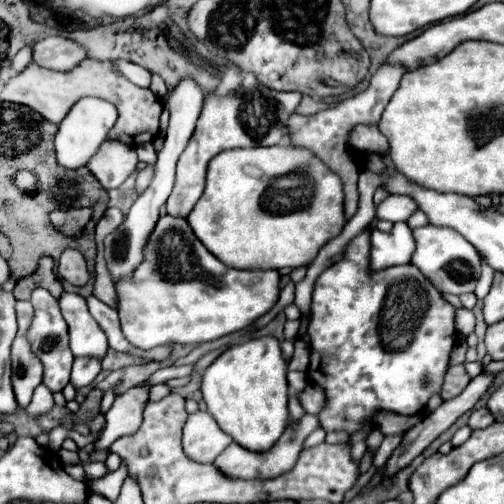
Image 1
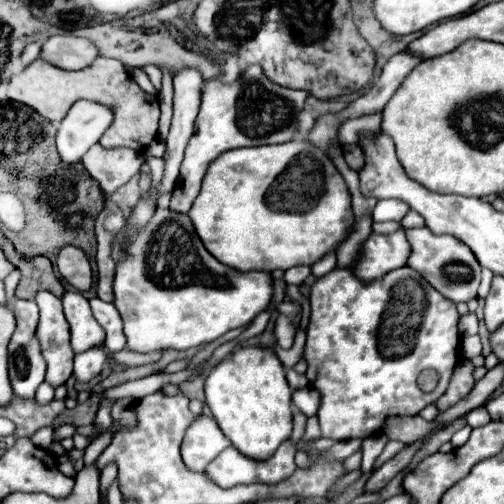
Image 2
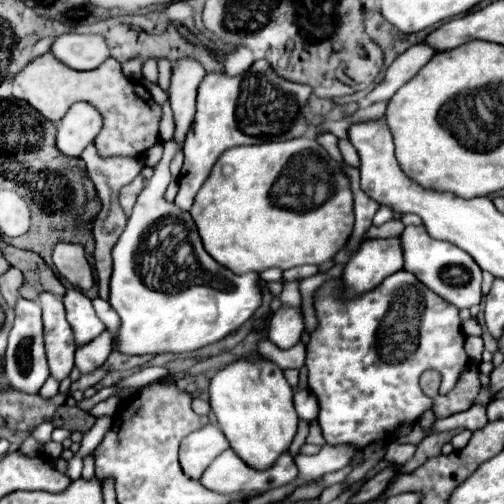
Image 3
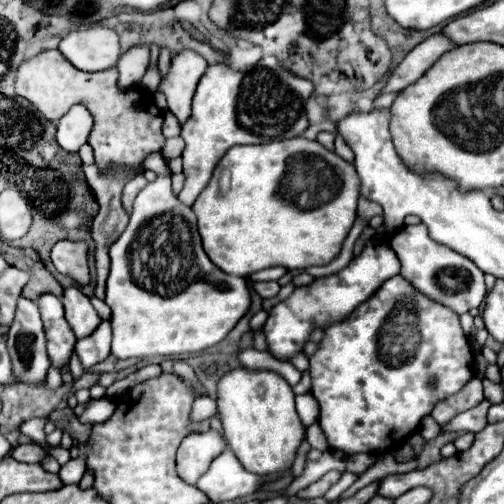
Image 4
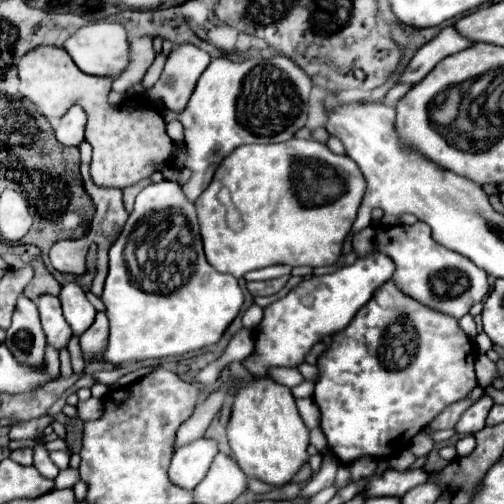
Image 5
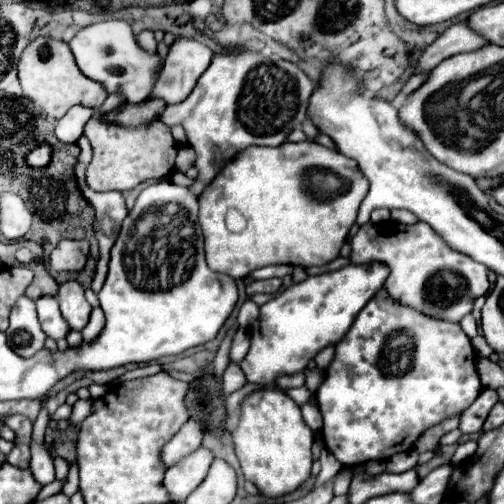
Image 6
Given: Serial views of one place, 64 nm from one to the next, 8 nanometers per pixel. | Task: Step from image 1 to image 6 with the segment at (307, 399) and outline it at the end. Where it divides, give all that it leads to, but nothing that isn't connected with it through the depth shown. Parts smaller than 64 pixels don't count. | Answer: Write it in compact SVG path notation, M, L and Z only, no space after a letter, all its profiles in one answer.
M310 402L304 404L300 410L302 410L302 418L304 418L304 422L312 428L314 434L318 434L320 428L322 428L322 414L320 414L320 410L318 410L316 406L312 406Z

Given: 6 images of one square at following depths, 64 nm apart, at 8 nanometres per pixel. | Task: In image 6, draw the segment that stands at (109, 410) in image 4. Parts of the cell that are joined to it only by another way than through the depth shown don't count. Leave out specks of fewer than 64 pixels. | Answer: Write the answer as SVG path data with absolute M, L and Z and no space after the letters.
M79 399L72 407L72 416L70 416L70 426L80 426L80 422L83 422L92 410L92 401L90 399Z

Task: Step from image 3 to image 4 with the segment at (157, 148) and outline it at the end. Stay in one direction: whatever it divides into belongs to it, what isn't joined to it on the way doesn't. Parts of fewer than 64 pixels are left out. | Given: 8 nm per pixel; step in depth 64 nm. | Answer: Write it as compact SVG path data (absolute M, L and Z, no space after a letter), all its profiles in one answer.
M155 152L147 156L143 164L147 170L151 170L157 175L172 175L170 168L166 166L161 152Z

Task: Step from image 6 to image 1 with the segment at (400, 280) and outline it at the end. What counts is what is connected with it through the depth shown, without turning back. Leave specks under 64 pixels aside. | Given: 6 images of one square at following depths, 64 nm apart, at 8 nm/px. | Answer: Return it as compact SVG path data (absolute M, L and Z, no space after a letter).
M430 224L424 228L412 230L412 236L416 242L416 250L412 254L410 264L414 264L432 282L432 286L436 286L436 290L440 290L442 294L454 294L454 296L474 292L476 282L480 278L482 260L476 248L468 244L468 240L464 240L458 232L452 232L450 228L436 228Z

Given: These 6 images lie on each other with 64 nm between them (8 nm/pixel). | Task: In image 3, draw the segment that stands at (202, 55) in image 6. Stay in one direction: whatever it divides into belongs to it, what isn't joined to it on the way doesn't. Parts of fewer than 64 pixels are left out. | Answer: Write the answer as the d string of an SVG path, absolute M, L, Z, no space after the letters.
M182 58L174 64L172 68L172 78L170 78L170 106L174 110L174 122L176 122L176 142L184 142L184 136L194 120L196 112L196 94L198 94L198 84L206 76L206 70L202 64L194 58Z

